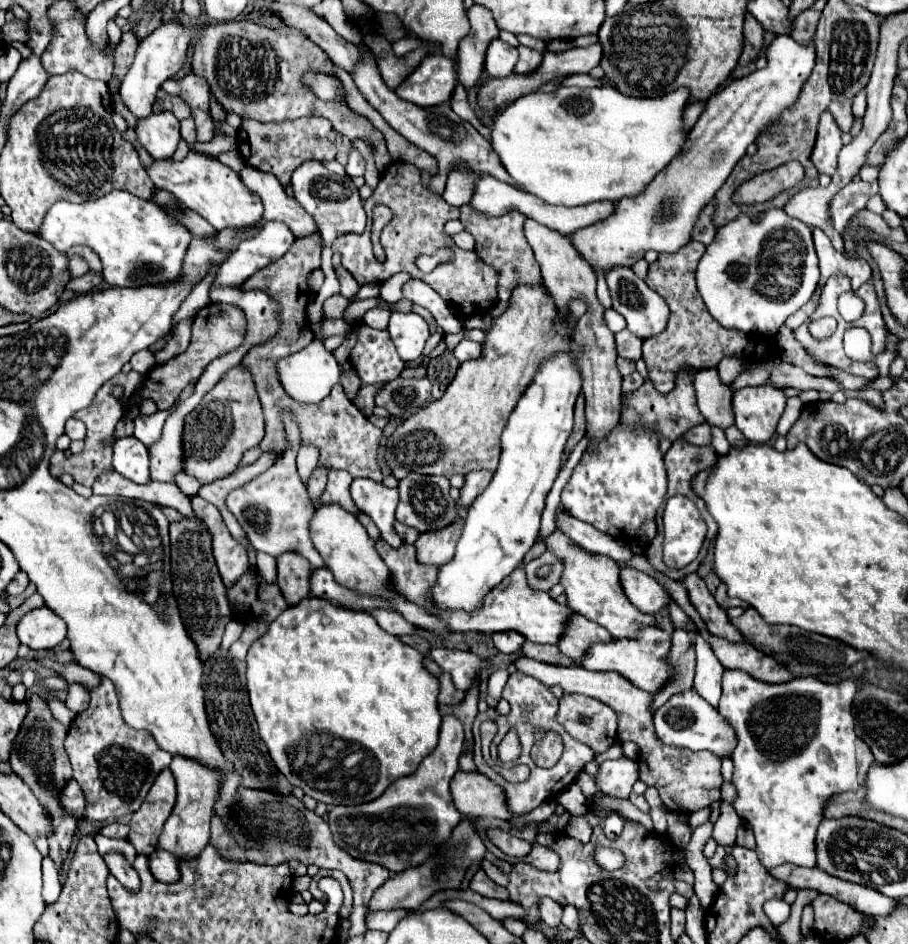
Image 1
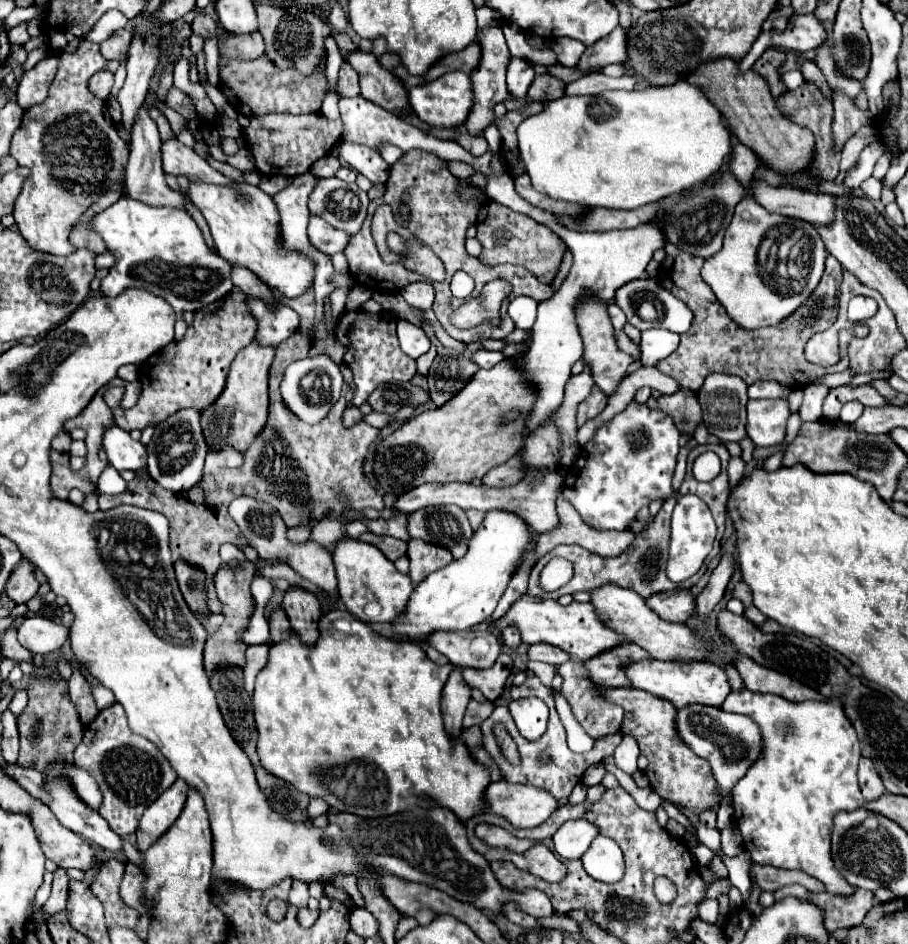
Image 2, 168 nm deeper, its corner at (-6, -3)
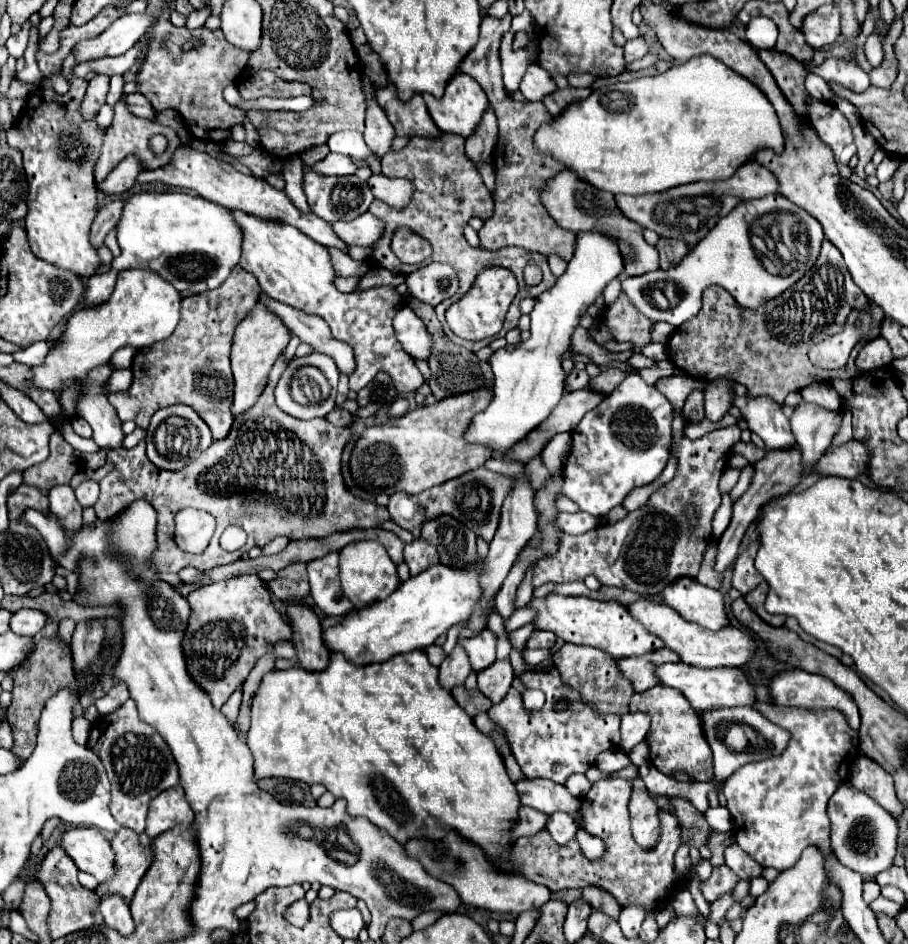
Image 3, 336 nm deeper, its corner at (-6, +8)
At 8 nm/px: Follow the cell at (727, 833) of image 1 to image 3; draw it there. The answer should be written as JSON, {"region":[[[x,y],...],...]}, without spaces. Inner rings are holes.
{"region":[[[732,844],[726,848],[724,860],[726,860],[726,866],[742,880],[752,880],[754,876],[762,874],[762,866],[758,862],[754,862],[746,852],[742,852],[742,848],[738,848],[738,844]]]}

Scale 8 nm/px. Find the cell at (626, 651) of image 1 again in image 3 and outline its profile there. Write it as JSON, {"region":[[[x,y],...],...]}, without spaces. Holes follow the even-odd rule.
{"region":[[[684,662],[680,664],[662,664],[656,670],[660,682],[664,686],[680,690],[686,700],[692,704],[694,710],[706,712],[716,708],[734,708],[734,706],[750,706],[756,704],[756,688],[746,678],[746,674],[738,668],[714,668],[714,670],[702,670],[696,666],[688,666]]]}

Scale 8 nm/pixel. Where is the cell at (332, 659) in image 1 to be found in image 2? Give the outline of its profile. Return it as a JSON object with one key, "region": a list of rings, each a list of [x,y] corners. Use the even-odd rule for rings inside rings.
{"region":[[[328,611],[324,614],[319,620],[319,633],[318,641],[314,645],[306,645],[300,641],[296,631],[290,631],[284,641],[274,643],[270,647],[268,663],[256,677],[256,689],[254,689],[254,719],[256,719],[256,729],[258,729],[256,747],[258,747],[260,763],[264,765],[264,769],[270,771],[272,775],[292,783],[298,791],[302,791],[310,797],[322,797],[330,807],[334,807],[338,811],[356,813],[362,817],[394,815],[398,811],[404,811],[404,809],[410,809],[412,805],[422,803],[422,799],[428,799],[428,797],[434,799],[436,803],[452,809],[462,821],[470,819],[476,813],[486,811],[486,807],[482,805],[484,803],[482,793],[484,793],[486,785],[490,783],[488,769],[486,767],[482,769],[482,765],[472,761],[472,757],[468,755],[468,749],[462,741],[456,741],[456,747],[454,747],[454,741],[444,731],[444,723],[442,723],[442,715],[440,715],[442,689],[448,681],[452,665],[440,667],[440,665],[432,663],[420,645],[384,637],[384,635],[372,631],[370,625],[362,623],[360,619],[354,619],[348,611]]]}

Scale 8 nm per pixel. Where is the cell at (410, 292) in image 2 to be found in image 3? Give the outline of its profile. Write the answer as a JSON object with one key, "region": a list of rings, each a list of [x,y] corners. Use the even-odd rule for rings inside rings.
{"region":[[[430,262],[428,266],[418,268],[406,278],[408,292],[430,306],[452,298],[458,292],[458,276],[454,268],[440,262]]]}

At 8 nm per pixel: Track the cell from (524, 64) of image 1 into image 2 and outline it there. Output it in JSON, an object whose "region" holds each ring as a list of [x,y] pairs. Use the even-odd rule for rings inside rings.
{"region":[[[550,73],[536,75],[534,83],[530,85],[530,91],[528,91],[530,99],[542,99],[542,101],[552,101],[562,95],[564,95],[564,83]]]}

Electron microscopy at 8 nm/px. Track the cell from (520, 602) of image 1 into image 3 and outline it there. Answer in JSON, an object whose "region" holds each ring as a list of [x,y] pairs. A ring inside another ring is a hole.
{"region":[[[550,594],[546,598],[534,598],[530,606],[538,612],[534,624],[540,630],[550,630],[560,636],[564,642],[584,644],[600,648],[614,658],[630,658],[642,656],[646,652],[664,648],[664,642],[648,632],[638,620],[630,616],[630,612],[616,600],[592,600],[584,596],[556,596]]]}

